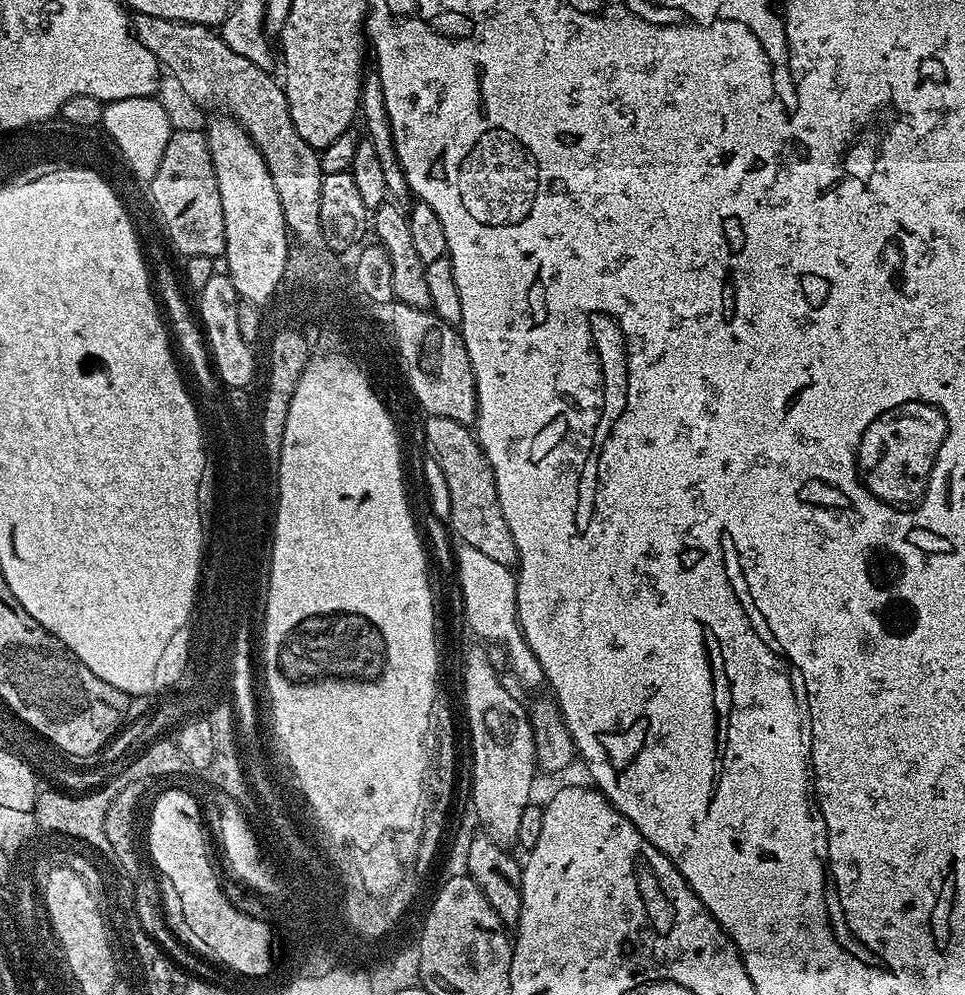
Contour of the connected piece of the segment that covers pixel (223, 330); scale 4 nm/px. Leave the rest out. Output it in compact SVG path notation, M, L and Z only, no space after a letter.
M214 274L207 289L199 293L198 298L204 301L200 306L198 324L206 341L215 375L229 389L233 389L236 384L244 384L245 380L248 380L249 373L252 373L252 357L256 352L253 345L246 343L241 331L238 330L237 315L241 298L234 290L234 282L227 274Z

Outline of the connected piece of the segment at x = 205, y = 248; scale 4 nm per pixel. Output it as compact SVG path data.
M184 128L173 131L170 142L166 142L166 150L162 153L162 162L158 162L158 174L154 174L152 184L152 193L150 195L152 201L151 207L159 216L159 223L165 224L168 227L168 236L172 239L172 244L177 248L175 251L181 257L187 258L189 256L210 256L213 258L220 258L224 255L224 219L222 218L222 198L218 194L218 178L214 174L214 162L210 158L210 146L208 145L207 135L203 131L195 132L192 128Z

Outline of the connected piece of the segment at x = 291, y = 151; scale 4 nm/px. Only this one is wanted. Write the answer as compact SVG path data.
M135 14L131 17L130 27L136 33L138 42L146 46L156 56L161 69L176 79L176 84L196 104L216 107L221 113L227 114L243 126L254 146L262 154L266 162L266 170L270 170L270 182L274 182L274 190L278 190L278 202L282 206L282 218L289 233L297 245L305 249L325 247L326 241L320 217L320 199L322 198L322 182L325 174L320 169L320 158L317 149L311 148L294 130L294 118L290 118L290 106L286 102L286 94L281 81L271 75L271 71L254 66L242 54L234 54L230 46L220 37L219 31L206 24L183 24L177 20L154 18L150 14Z

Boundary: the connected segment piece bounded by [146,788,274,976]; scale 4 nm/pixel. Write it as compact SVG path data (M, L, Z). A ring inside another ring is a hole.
M168 788L152 804L152 813L146 824L146 852L155 871L176 891L180 912L188 928L217 956L223 967L247 976L264 976L268 959L274 949L272 932L260 928L258 921L244 920L244 910L235 908L224 897L220 880L208 857L204 841L201 805L198 800L180 788ZM200 820L201 824L200 825ZM164 876L165 878L164 878ZM220 959L220 960L219 960Z

